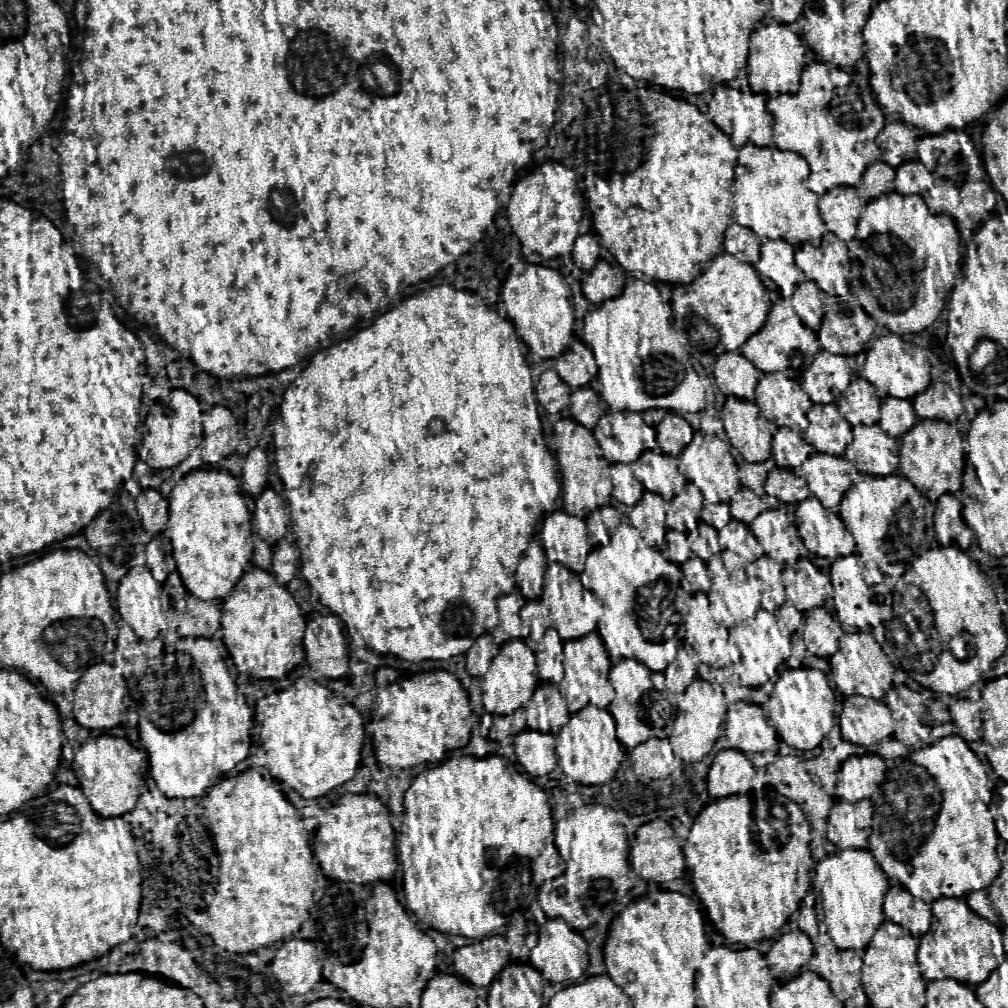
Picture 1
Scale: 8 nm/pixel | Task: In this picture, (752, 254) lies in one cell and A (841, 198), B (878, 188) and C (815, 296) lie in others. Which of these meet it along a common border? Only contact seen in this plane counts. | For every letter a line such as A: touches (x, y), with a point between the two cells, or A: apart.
A: apart
B: apart
C: apart

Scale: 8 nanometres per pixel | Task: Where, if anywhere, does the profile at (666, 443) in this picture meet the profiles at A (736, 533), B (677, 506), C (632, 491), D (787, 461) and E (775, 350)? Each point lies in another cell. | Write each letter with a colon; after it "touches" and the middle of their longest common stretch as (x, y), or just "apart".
A: apart
B: apart
C: apart
D: apart
E: apart

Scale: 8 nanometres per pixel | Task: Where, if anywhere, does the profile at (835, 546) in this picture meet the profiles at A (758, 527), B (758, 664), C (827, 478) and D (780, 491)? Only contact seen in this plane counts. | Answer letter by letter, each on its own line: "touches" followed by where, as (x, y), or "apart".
A: touches (798, 534)
B: apart
C: touches (822, 504)
D: touches (803, 500)

